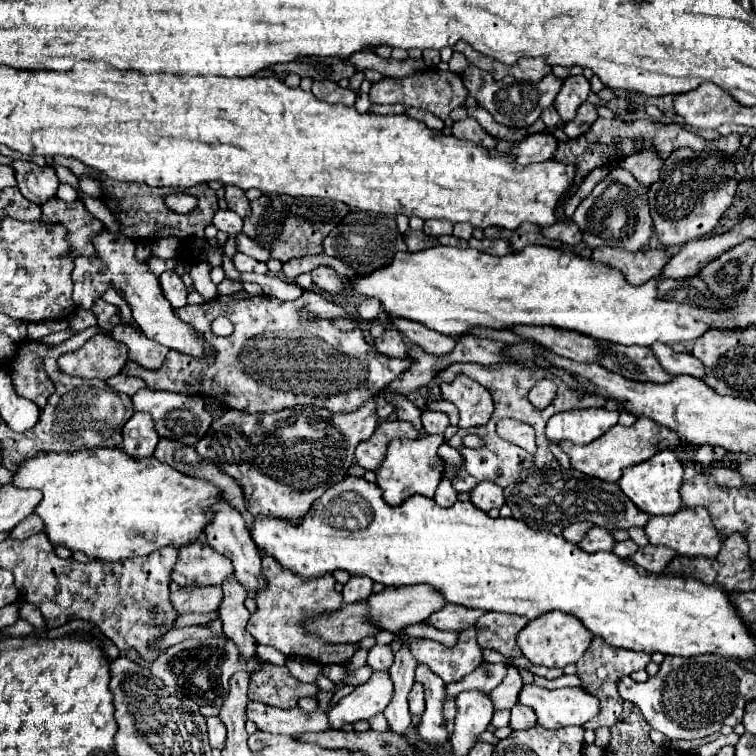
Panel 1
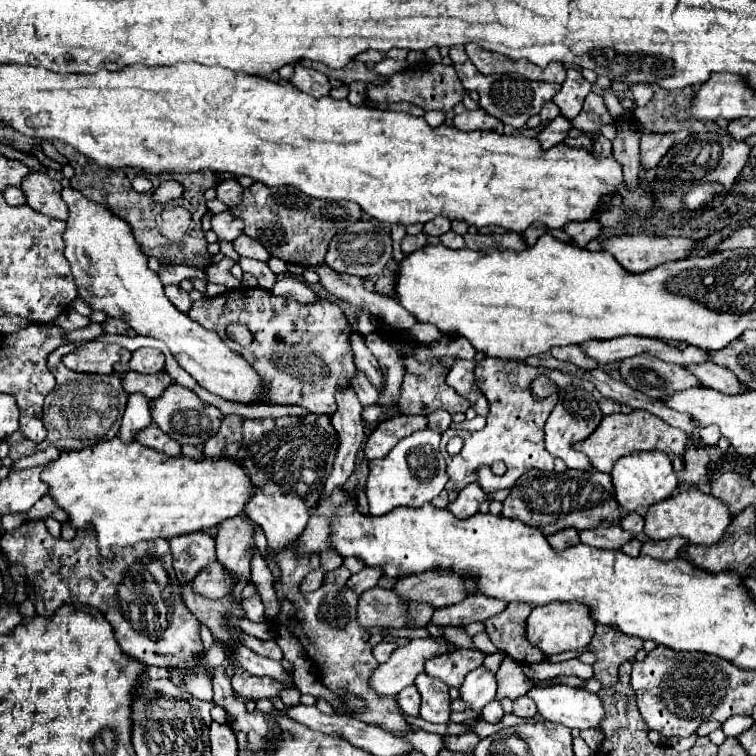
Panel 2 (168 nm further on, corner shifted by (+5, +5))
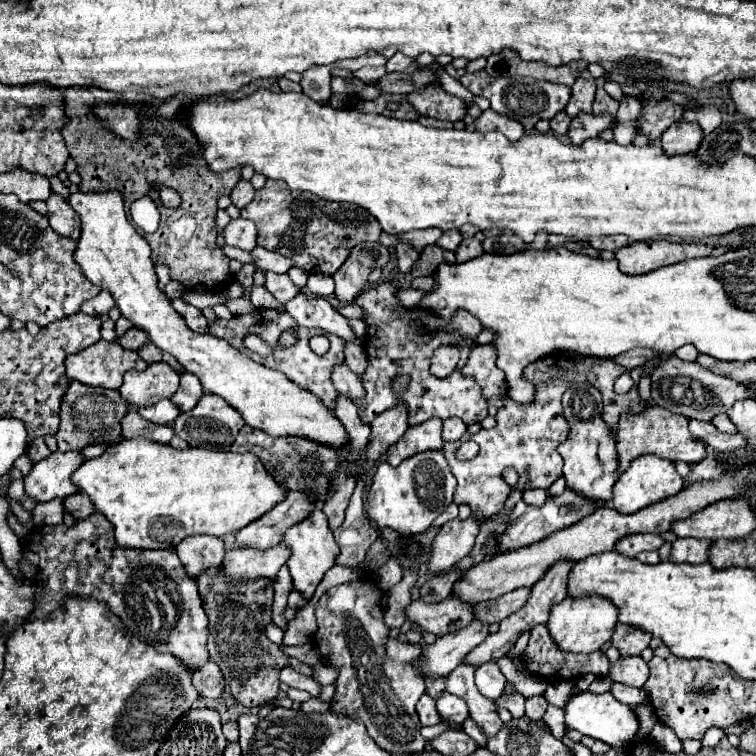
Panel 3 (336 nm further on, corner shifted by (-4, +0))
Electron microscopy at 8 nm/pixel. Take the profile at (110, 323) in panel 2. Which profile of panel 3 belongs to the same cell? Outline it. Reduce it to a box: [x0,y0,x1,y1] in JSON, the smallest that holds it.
[138,342,184,374]

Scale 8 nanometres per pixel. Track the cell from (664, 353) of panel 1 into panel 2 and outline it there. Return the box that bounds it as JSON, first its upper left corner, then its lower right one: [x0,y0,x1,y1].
[687,361,745,395]

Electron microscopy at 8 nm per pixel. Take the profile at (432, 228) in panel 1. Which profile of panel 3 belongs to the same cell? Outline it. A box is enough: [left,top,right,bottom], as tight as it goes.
[436,230,462,252]

